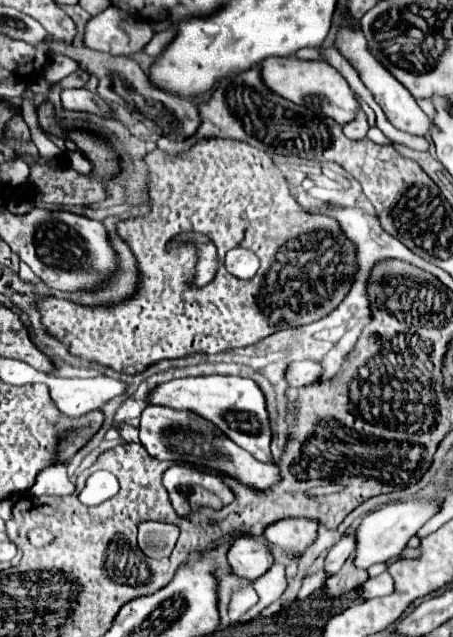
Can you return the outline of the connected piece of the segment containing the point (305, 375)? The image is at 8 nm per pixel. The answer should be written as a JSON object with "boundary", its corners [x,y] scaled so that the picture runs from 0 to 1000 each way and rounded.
{"boundary":[[[642,567],[629,582],[629,595],[642,608],[664,608],[691,601],[709,592],[709,573],[700,567]]]}

